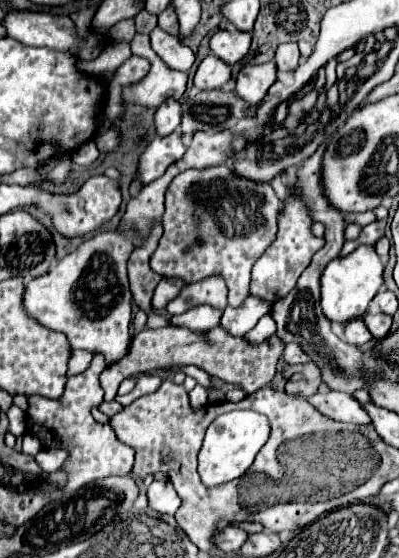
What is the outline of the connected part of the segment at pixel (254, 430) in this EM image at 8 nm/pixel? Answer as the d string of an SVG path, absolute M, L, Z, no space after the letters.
M233 410L227 414L221 414L213 420L213 424L207 428L203 448L199 452L199 476L207 486L219 486L223 482L229 482L237 476L243 476L247 468L253 464L257 452L263 448L263 444L269 438L269 422L263 414L251 412L251 410Z

